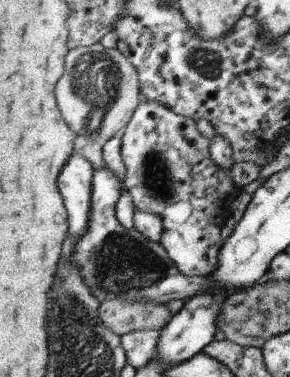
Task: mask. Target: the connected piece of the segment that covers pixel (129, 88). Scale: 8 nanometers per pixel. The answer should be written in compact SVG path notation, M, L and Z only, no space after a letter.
M100 43L91 46L80 46L72 48L65 55L65 69L55 85L55 101L57 109L67 123L67 127L76 134L76 136L85 136L87 139L97 141L108 141L121 129L125 128L135 107L140 103L139 85L137 80L137 71L129 63L125 55L121 55L115 47L105 49Z

